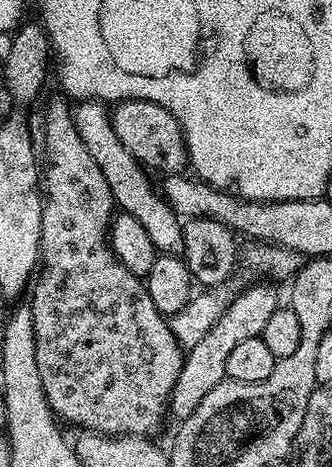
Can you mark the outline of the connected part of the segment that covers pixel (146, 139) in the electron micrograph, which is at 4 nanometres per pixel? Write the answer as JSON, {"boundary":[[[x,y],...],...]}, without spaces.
{"boundary":[[[131,98],[127,102],[114,103],[110,111],[111,127],[117,132],[117,138],[138,162],[148,171],[160,170],[160,175],[181,174],[188,169],[189,151],[181,124],[161,104],[146,102],[140,98]]]}

